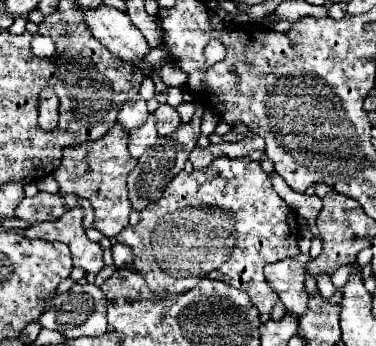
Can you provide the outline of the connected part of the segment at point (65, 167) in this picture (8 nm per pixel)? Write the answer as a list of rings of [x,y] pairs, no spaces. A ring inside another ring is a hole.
[[[116,123],[104,137],[80,143],[76,147],[66,147],[64,157],[60,165],[52,171],[52,177],[60,185],[60,195],[78,195],[82,199],[88,199],[94,207],[94,227],[106,235],[114,237],[124,227],[128,227],[128,215],[132,209],[132,203],[128,199],[128,173],[136,167],[138,159],[134,159],[128,151],[128,131]]]

